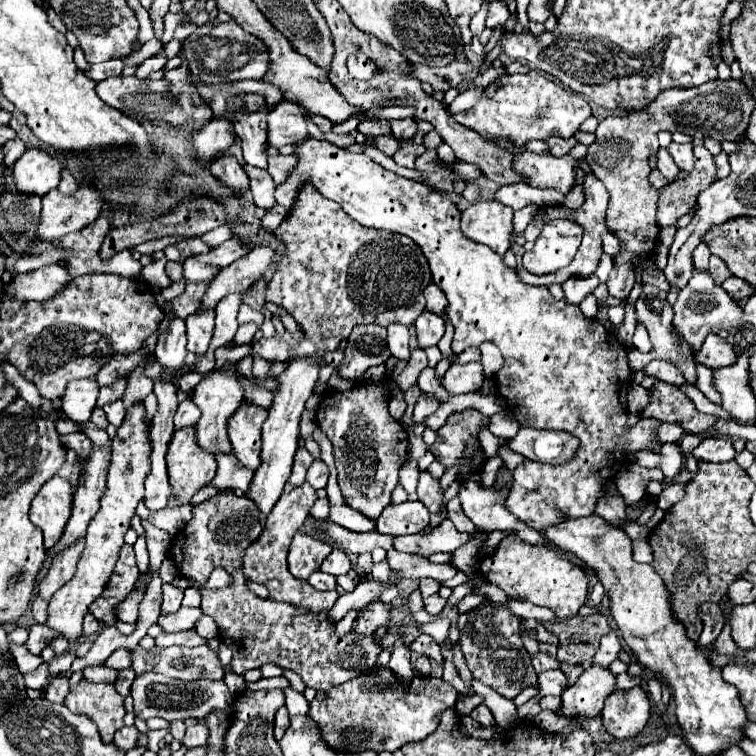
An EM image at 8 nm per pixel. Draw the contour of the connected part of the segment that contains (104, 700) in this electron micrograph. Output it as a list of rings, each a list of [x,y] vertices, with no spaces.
[[[83,678],[77,688],[71,688],[65,704],[71,712],[83,712],[87,718],[91,718],[107,744],[111,744],[113,734],[123,728],[123,696],[116,692],[113,684],[94,684]]]

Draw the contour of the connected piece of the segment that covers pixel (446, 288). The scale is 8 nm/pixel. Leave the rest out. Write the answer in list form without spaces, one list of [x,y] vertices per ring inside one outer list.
[[[307,138],[299,146],[295,146],[293,154],[297,156],[295,168],[285,182],[275,186],[277,204],[295,204],[299,188],[311,182],[315,190],[319,190],[319,194],[337,202],[359,224],[367,228],[391,230],[413,238],[421,246],[429,262],[435,284],[439,284],[447,296],[447,314],[451,324],[455,326],[455,336],[451,344],[453,354],[461,354],[469,346],[481,346],[487,340],[493,342],[503,354],[503,368],[495,374],[495,384],[501,398],[505,400],[507,410],[511,410],[519,426],[535,430],[563,430],[581,442],[571,462],[551,466],[525,458],[525,462],[513,470],[513,486],[505,504],[519,520],[541,532],[543,528],[557,524],[561,518],[589,516],[595,512],[595,500],[603,496],[603,488],[609,488],[609,484],[615,488],[617,474],[623,466],[627,466],[631,454],[637,454],[641,450],[659,452],[663,448],[663,442],[659,442],[657,438],[657,428],[661,426],[661,422],[639,418],[635,426],[627,426],[629,412],[625,394],[631,384],[631,368],[625,346],[607,336],[607,344],[597,348],[595,352],[593,320],[583,316],[579,306],[571,306],[565,300],[555,300],[545,286],[527,286],[519,282],[517,272],[509,270],[503,264],[503,258],[499,258],[491,248],[465,238],[459,230],[461,214],[449,198],[441,196],[427,184],[397,176],[381,168],[365,154],[347,152],[345,148],[339,148],[337,144],[327,140]]]

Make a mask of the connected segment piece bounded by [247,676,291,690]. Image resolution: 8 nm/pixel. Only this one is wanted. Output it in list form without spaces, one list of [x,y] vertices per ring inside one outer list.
[[[279,676],[279,678],[261,678],[259,682],[253,682],[253,684],[247,684],[251,690],[257,690],[257,686],[261,686],[261,688],[265,688],[265,686],[273,686],[273,688],[281,688],[281,690],[285,690],[285,688],[289,688],[291,684],[289,684],[289,680],[287,678],[283,678],[283,676]]]

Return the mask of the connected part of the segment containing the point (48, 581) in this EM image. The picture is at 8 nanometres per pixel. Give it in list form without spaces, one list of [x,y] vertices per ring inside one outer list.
[[[77,540],[75,544],[71,544],[69,548],[65,548],[53,562],[51,562],[51,568],[47,572],[47,576],[43,578],[43,582],[39,584],[39,596],[43,600],[51,600],[51,596],[63,586],[67,584],[73,574],[75,574],[75,566],[77,566],[77,560],[81,556],[85,548],[85,542],[83,540]]]

